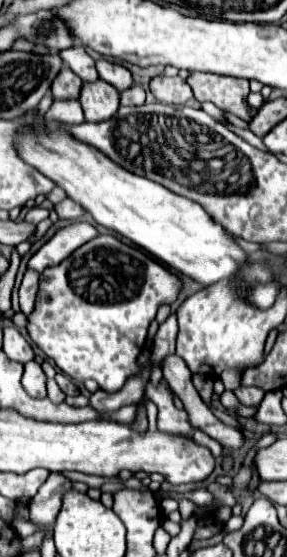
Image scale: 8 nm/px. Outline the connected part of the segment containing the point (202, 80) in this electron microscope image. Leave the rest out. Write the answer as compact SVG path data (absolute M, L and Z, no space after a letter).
M193 72L187 80L193 90L193 96L199 102L213 102L225 112L231 112L239 118L251 120L257 110L247 104L249 96L249 80L233 78L233 76L219 76L219 74L203 74Z

